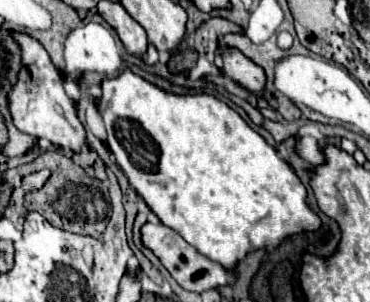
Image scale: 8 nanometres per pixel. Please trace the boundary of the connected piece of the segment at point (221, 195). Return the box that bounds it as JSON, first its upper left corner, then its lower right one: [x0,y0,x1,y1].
[98,71,322,269]

